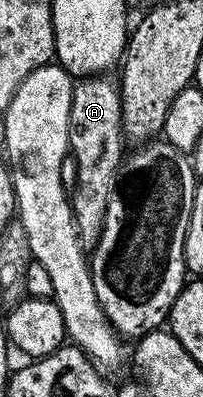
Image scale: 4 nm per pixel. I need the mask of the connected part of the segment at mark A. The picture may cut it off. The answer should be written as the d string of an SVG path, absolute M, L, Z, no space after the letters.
M86 77L74 82L71 97L71 117L69 118L69 149L77 163L78 179L75 194L72 196L73 218L77 220L77 229L82 244L92 245L97 242L97 232L105 216L105 206L119 183L119 168L123 163L121 151L121 93L116 82L107 77Z

